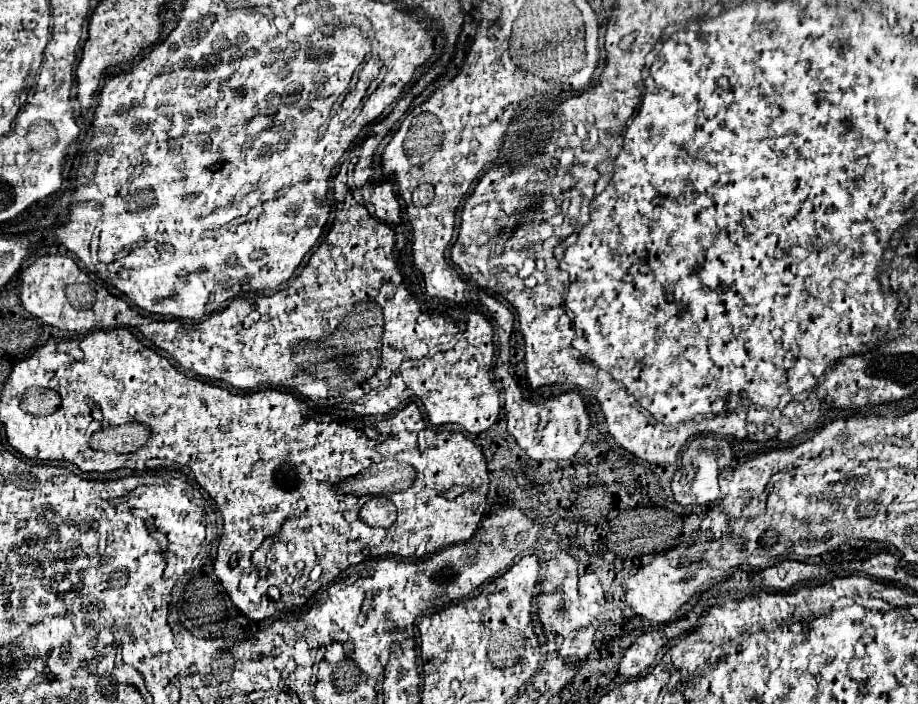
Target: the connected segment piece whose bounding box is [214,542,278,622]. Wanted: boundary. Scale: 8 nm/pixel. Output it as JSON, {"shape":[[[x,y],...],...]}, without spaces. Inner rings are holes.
{"shape":[[[230,542],[220,544],[218,558],[214,562],[214,572],[220,578],[224,590],[228,592],[232,604],[240,610],[240,614],[244,614],[252,622],[262,622],[262,620],[270,618],[272,612],[278,610],[278,604],[264,596],[268,586],[264,584],[264,580],[258,578],[258,572],[252,566],[248,550],[242,552],[242,548],[238,548],[236,568],[226,566],[230,552],[232,552],[230,548],[234,550],[234,544],[230,544]]]}

